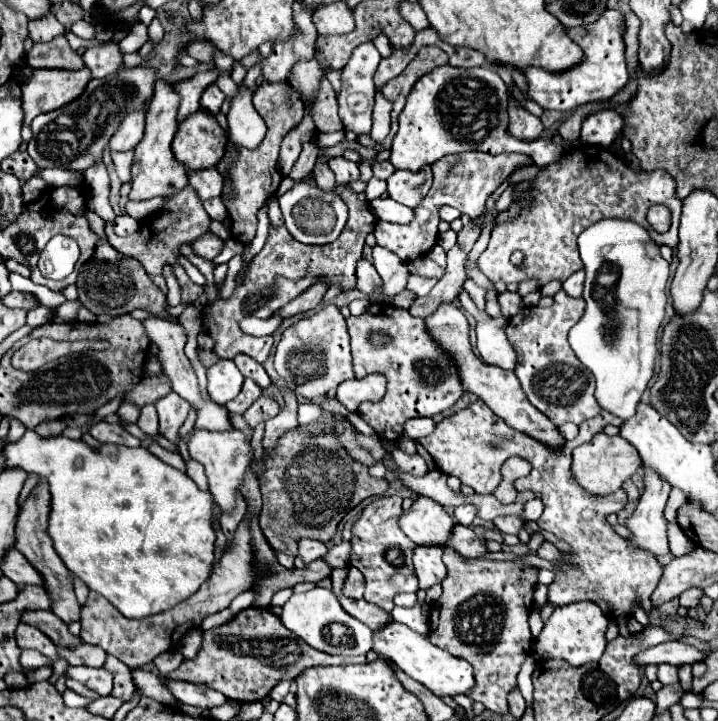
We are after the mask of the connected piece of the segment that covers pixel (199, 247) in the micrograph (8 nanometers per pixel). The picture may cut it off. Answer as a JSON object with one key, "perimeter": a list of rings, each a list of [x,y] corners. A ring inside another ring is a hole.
{"perimeter":[[[205,232],[201,238],[197,238],[193,244],[193,252],[205,260],[213,260],[221,248],[223,248],[223,240],[217,236],[217,234],[211,234],[211,232]]]}

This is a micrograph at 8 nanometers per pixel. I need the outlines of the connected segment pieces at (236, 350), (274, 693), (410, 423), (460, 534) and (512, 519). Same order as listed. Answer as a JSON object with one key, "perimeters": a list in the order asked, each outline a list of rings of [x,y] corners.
{"perimeters":[[[[343,190],[341,198],[349,206],[349,220],[339,238],[325,246],[305,246],[287,232],[287,228],[269,228],[269,238],[265,242],[265,248],[249,262],[247,274],[243,280],[235,284],[235,290],[229,298],[217,296],[215,302],[205,306],[203,320],[207,322],[207,334],[215,340],[213,352],[219,358],[235,358],[237,354],[249,354],[257,362],[265,362],[274,345],[272,335],[256,337],[245,334],[239,328],[239,322],[245,316],[257,316],[257,318],[271,318],[281,306],[285,306],[293,296],[301,294],[309,284],[313,284],[319,278],[329,278],[331,284],[339,282],[343,290],[355,288],[355,262],[361,258],[365,236],[373,232],[375,228],[375,216],[369,208],[369,202],[363,192]]],[[[288,680],[281,681],[277,686],[275,686],[272,691],[270,692],[269,696],[278,701],[279,703],[282,703],[285,696],[290,691],[290,685],[291,682]]],[[[411,418],[405,422],[405,434],[411,440],[419,440],[423,436],[427,436],[429,432],[433,432],[433,420],[431,418]]],[[[461,524],[453,526],[453,532],[451,532],[449,540],[447,540],[447,546],[457,550],[459,554],[463,554],[467,558],[479,558],[481,554],[487,552],[485,542],[477,540],[473,530],[467,528],[467,526],[461,526]]],[[[499,516],[493,520],[493,524],[503,534],[519,534],[519,530],[521,530],[521,528],[517,528],[517,516]]]]}

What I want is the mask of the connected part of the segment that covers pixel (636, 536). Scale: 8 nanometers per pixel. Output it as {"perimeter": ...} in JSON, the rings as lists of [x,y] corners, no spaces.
{"perimeter":[[[645,472],[645,492],[641,494],[633,514],[625,520],[625,526],[631,534],[627,540],[635,548],[651,552],[655,556],[671,554],[667,520],[663,516],[669,490],[671,488],[665,484],[665,480],[653,476],[653,472]]]}

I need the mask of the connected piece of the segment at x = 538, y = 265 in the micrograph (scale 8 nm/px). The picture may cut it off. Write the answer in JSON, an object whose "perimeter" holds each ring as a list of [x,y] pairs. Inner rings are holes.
{"perimeter":[[[577,146],[567,150],[559,162],[549,164],[535,180],[521,182],[517,192],[527,188],[533,190],[533,196],[537,200],[535,206],[525,208],[517,220],[495,226],[489,246],[479,256],[479,268],[493,284],[499,280],[503,280],[505,284],[523,282],[527,278],[539,278],[541,284],[547,284],[551,280],[565,282],[573,272],[583,268],[577,250],[579,234],[605,218],[637,222],[657,244],[675,248],[679,242],[677,228],[681,200],[673,196],[673,178],[667,172],[637,174],[621,158],[605,148]],[[653,204],[663,204],[671,210],[671,228],[665,234],[657,234],[645,220],[645,214]],[[515,250],[521,250],[525,254],[521,268],[509,262],[509,256]]]}

